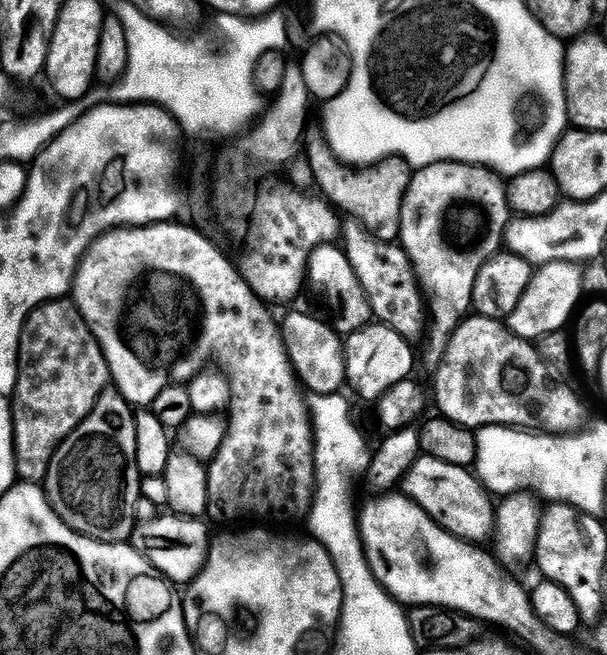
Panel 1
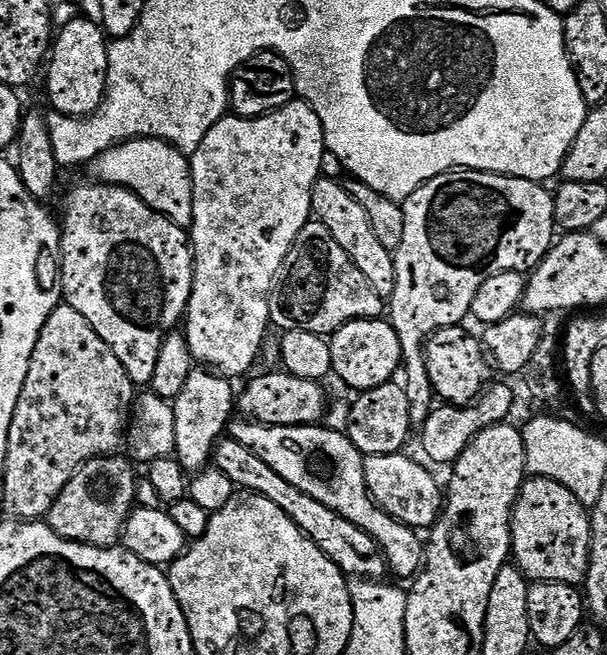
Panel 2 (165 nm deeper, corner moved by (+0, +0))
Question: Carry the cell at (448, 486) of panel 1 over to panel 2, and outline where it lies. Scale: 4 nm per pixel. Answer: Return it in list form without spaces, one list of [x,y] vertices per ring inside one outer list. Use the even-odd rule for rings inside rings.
[[[395,452],[365,456],[364,481],[373,502],[380,510],[390,514],[407,528],[428,530],[439,520],[446,499],[442,484],[432,477],[432,472],[426,465],[411,460],[408,454]]]

